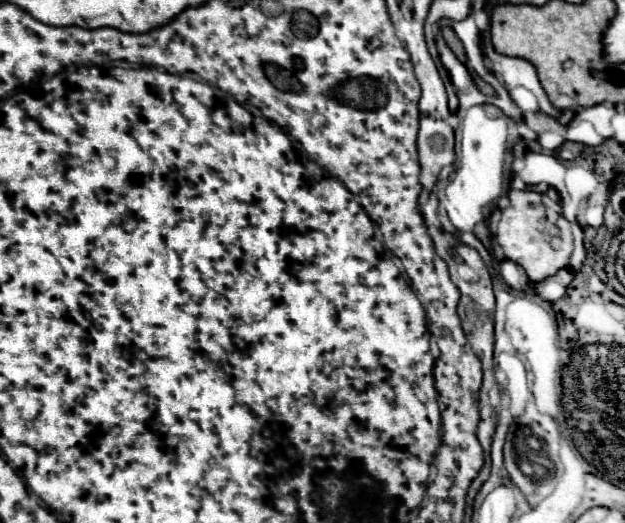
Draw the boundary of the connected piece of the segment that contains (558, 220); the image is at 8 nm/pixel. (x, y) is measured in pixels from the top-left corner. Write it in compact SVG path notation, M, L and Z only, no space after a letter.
M509 191L509 207L503 209L503 217L497 225L497 241L505 251L505 257L519 263L531 281L543 281L545 277L555 275L559 269L569 265L573 251L571 223L561 215L559 201L547 197L547 193L537 191Z

